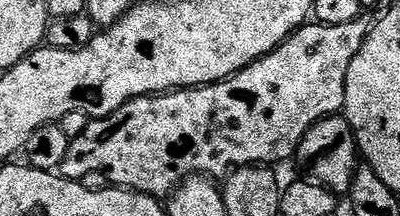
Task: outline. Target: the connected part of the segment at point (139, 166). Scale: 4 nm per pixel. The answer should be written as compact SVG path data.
M363 17L354 19L353 21L349 21L349 25L325 25L318 21L308 22L306 25L300 27L295 34L290 35L289 38L284 41L278 49L272 51L270 55L265 56L264 59L258 59L256 63L250 63L243 71L239 71L237 74L231 76L231 78L223 80L222 83L212 83L209 87L176 89L162 95L142 95L140 99L134 99L125 105L121 105L121 109L117 109L109 117L105 117L104 119L92 119L90 125L85 129L85 133L81 133L76 139L71 140L69 153L65 157L61 168L63 178L81 181L89 173L101 173L107 178L108 184L116 187L121 187L129 191L139 191L142 195L167 197L176 191L183 182L191 178L192 175L202 175L219 181L230 175L237 167L276 165L275 163L283 163L286 159L294 160L301 141L305 137L305 133L309 133L309 129L313 125L317 125L317 121L321 121L329 115L340 114L340 112L343 111L345 81L349 77L349 65L353 65L353 57L357 57L361 45L365 45L365 41L369 37L369 33L372 29L372 24L370 22L366 23L365 19L366 18Z

